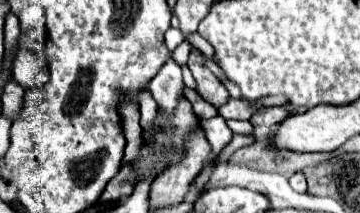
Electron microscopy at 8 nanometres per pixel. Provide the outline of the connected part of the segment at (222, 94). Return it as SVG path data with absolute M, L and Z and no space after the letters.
M191 47L191 53L189 53L189 63L187 67L191 69L195 81L197 81L197 87L199 87L199 95L209 101L211 105L215 107L221 107L227 99L229 99L229 93L227 89L219 83L219 79L207 69L205 65L205 57L203 53L197 49L197 47Z

